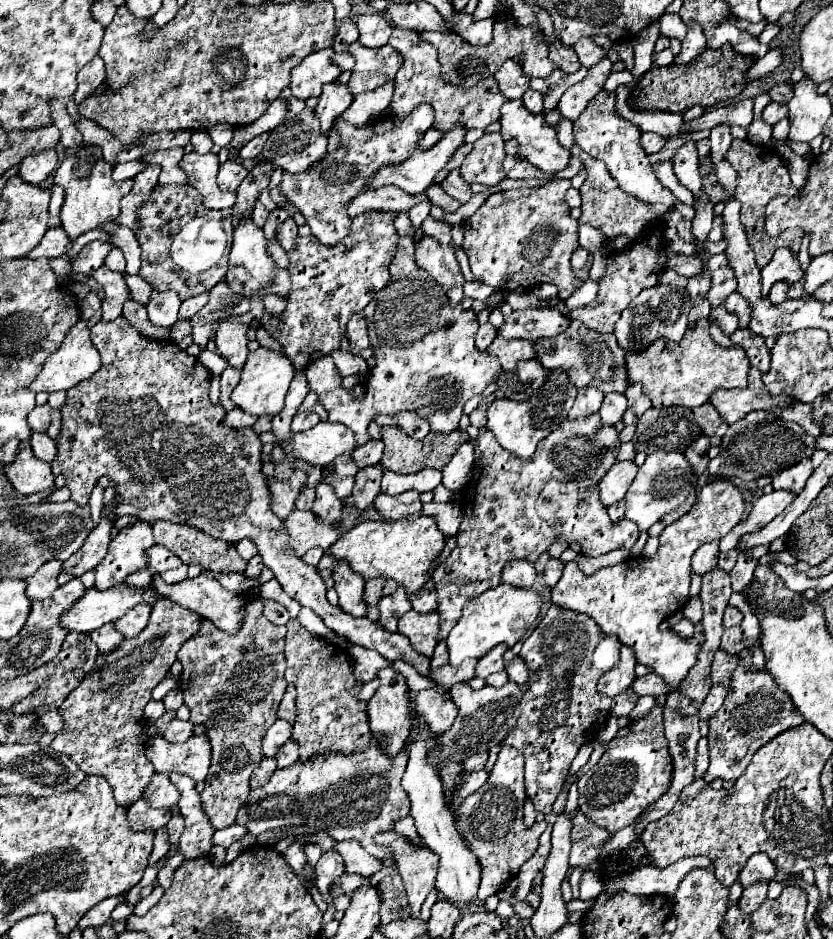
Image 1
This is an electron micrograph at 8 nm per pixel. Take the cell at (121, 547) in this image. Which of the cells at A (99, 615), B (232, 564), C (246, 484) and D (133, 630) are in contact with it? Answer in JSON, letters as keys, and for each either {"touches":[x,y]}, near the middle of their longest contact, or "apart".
{"A":{"touches":[109,588]},"B":{"touches":[152,534]},"C":{"touches":[145,521]},"D":"apart"}

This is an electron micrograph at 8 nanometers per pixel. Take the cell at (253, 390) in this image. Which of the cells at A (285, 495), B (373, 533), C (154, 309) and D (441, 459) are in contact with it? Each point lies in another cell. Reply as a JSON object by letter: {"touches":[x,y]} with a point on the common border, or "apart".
{"A":"apart","B":"apart","C":"apart","D":"apart"}

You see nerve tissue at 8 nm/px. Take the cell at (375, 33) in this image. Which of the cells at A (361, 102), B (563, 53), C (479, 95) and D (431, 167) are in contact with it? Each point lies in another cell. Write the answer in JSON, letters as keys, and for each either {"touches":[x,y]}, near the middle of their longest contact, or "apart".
{"A":"apart","B":"apart","C":{"touches":[390,33]},"D":"apart"}

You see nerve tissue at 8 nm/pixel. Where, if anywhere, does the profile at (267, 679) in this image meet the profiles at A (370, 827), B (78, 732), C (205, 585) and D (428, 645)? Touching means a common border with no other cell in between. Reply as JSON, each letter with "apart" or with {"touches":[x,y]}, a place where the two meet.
{"A":{"touches":[242,805]},"B":{"touches":[189,638]},"C":{"touches":[222,629]},"D":"apart"}

